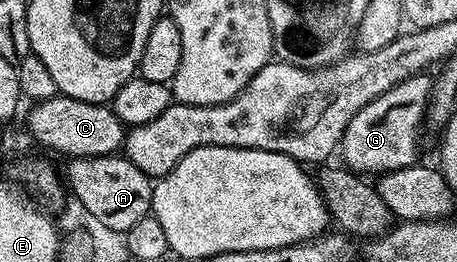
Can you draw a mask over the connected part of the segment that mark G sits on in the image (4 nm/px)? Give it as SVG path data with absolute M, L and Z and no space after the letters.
M431 74L415 75L358 109L350 125L346 125L346 133L338 148L339 158L344 158L341 159L343 166L368 177L413 166L417 162L416 150L420 147L420 126L426 123L432 81Z

